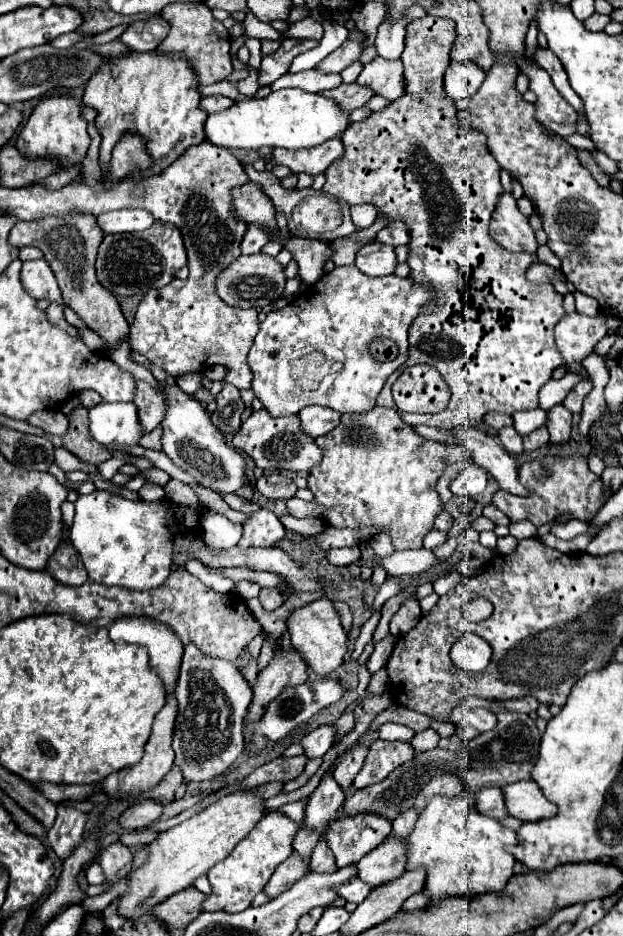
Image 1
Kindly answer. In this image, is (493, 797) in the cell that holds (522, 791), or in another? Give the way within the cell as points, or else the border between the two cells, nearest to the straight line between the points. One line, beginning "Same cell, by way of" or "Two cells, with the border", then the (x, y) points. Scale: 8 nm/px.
Two cells, with the border (500, 787), (500, 789), (504, 792), (505, 808), (508, 809), (508, 815)

